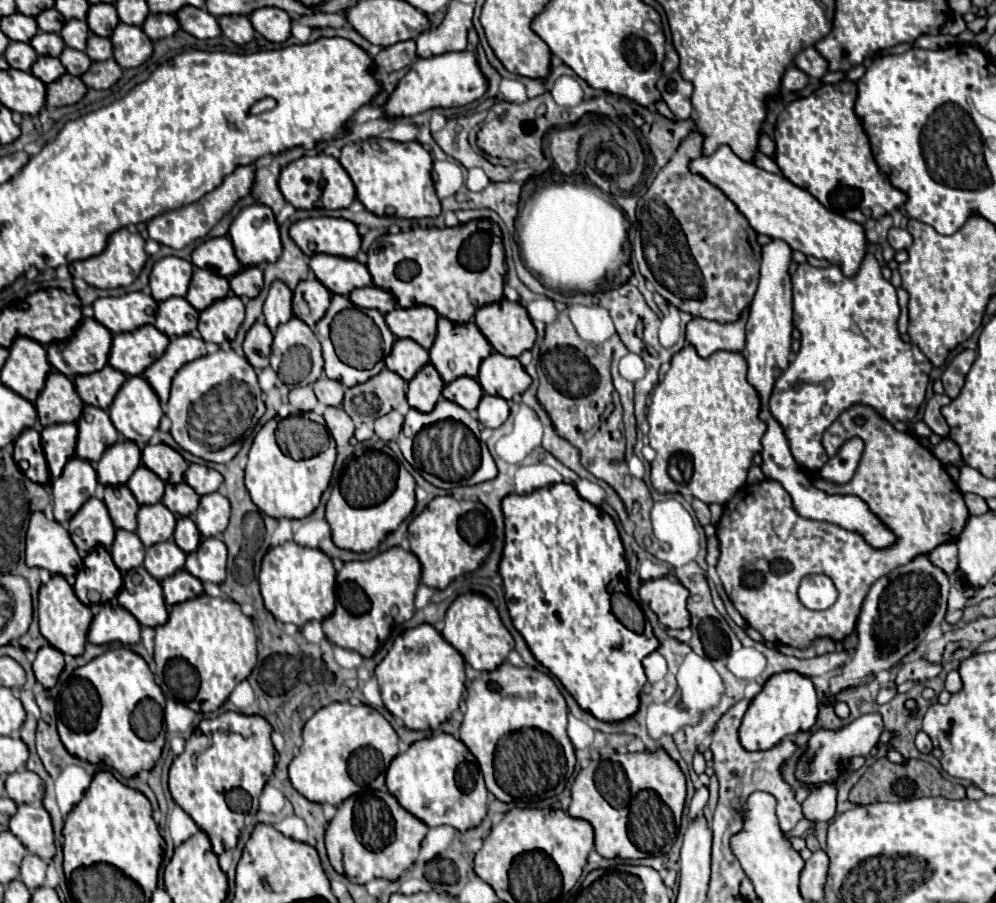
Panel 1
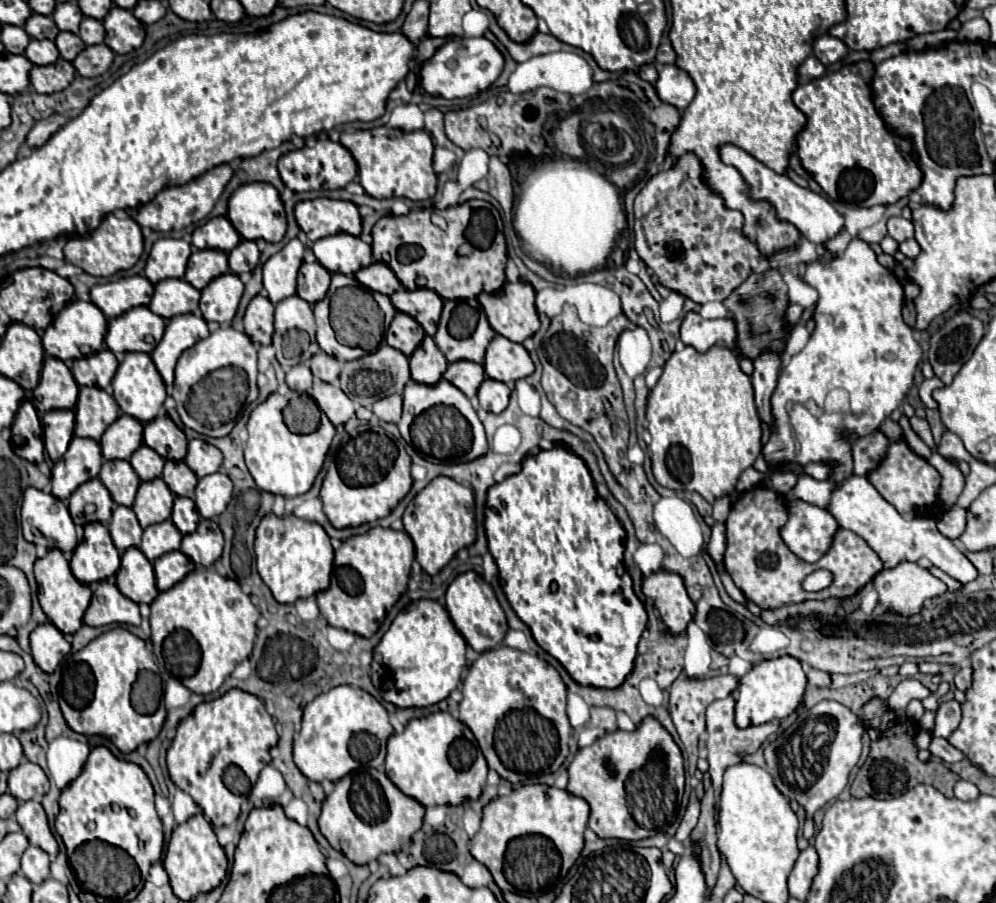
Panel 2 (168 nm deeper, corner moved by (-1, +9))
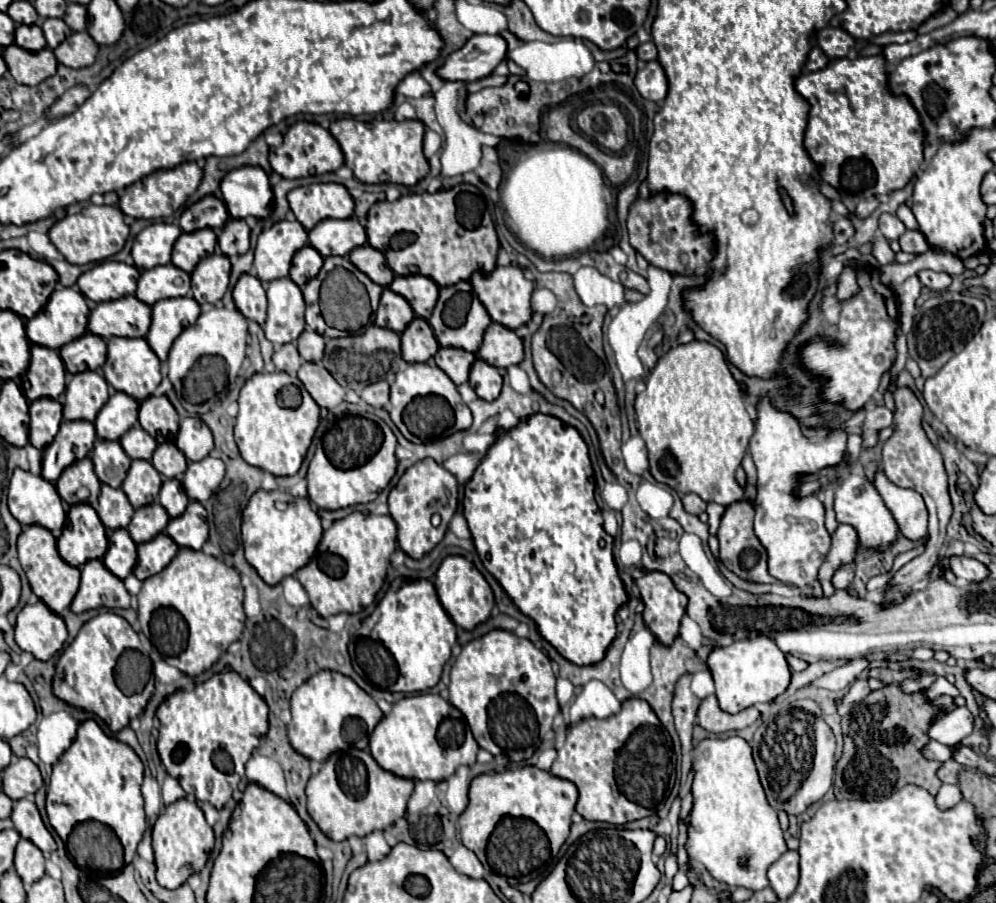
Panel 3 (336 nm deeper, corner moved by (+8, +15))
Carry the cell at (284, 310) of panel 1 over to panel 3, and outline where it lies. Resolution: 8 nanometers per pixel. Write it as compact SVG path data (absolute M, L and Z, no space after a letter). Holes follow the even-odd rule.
M279 221L259 235L255 247L255 273L269 283L289 277L293 255L307 245L307 231L299 221Z

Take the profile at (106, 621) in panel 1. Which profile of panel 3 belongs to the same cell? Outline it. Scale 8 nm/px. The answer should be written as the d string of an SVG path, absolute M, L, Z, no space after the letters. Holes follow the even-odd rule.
M89 561L81 567L81 587L71 603L73 613L83 613L89 609L129 609L131 595L127 593L123 581L113 577L105 569L103 561Z

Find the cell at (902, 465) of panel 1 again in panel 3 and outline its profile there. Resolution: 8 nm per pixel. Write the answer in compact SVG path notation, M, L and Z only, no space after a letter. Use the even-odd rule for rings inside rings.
M741 499L737 503L731 503L725 509L725 513L721 517L721 527L717 533L719 559L731 573L735 573L737 577L741 577L745 581L785 585L785 583L777 581L775 577L771 577L767 571L767 549L761 545L761 541L757 539L757 535L753 531L753 519L755 519L755 507L753 507L753 501L749 501L749 499Z

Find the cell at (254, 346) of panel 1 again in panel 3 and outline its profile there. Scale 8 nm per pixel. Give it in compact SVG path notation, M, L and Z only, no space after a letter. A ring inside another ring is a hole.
M241 275L241 279L237 281L237 285L233 289L233 299L245 319L255 321L259 325L265 323L267 297L265 297L265 287L261 281L257 281L257 277Z

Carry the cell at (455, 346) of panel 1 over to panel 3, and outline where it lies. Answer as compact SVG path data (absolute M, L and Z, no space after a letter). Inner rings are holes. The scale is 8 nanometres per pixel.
M455 287L441 291L439 303L433 309L429 325L431 325L441 347L457 347L457 349L465 349L465 351L475 353L481 345L485 329L491 325L491 317L485 311L485 307L479 303L479 299L473 297L473 301L469 303L469 311L467 311L463 325L455 327L455 329L445 325L443 311L445 311L445 303L453 297L453 291L455 291Z

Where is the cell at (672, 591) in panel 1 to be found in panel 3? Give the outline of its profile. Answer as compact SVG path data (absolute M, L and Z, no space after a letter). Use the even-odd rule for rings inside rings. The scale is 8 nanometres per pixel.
M647 571L637 579L645 605L643 619L651 633L663 645L671 645L679 631L679 621L685 615L687 597L673 585L671 577L659 571Z

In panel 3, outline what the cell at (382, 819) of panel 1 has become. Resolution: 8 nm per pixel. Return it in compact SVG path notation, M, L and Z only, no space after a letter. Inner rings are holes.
M351 749L329 757L321 771L309 779L307 811L329 839L345 841L353 835L365 837L393 825L405 815L411 793L413 781L395 777L393 773L381 769L369 751Z

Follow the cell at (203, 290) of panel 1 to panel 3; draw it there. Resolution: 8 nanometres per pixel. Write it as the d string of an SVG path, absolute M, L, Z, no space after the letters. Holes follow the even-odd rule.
M199 229L197 233L181 233L177 243L173 245L173 259L171 263L185 273L191 273L197 263L213 255L217 247L217 235L213 229Z

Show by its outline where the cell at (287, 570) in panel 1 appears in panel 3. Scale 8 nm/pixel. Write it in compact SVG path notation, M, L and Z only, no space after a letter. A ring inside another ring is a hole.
M259 489L257 493L253 493L243 513L241 531L245 559L267 585L277 585L281 583L281 579L291 577L299 569L303 569L313 559L323 537L321 521L311 509L309 501L293 497L283 489L275 489L271 493Z

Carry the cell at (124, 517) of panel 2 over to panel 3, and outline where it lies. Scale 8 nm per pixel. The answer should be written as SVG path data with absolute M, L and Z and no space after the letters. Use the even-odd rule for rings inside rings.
M101 485L97 515L107 531L125 529L133 517L133 507L121 489L113 489L109 485Z

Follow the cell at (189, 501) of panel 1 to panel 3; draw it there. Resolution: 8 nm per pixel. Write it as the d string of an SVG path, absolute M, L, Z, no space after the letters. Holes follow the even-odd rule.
M165 443L159 445L153 453L151 459L153 467L167 479L179 479L183 477L185 469L187 469L187 459L185 455L175 447L175 443Z

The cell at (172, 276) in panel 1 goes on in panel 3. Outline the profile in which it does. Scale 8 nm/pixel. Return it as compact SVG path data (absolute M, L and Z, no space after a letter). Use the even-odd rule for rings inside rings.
M153 223L145 227L135 237L135 243L131 249L135 267L141 271L147 271L157 265L169 265L173 245L179 239L179 235L181 235L181 229L169 223Z

